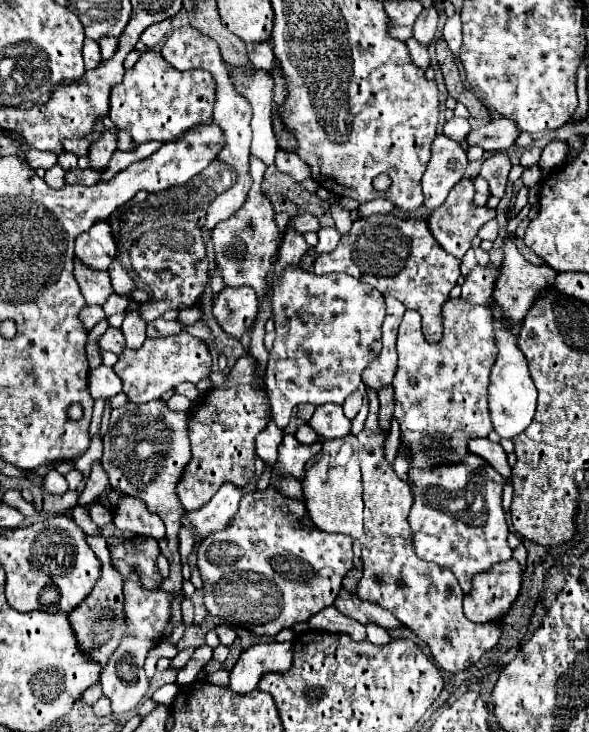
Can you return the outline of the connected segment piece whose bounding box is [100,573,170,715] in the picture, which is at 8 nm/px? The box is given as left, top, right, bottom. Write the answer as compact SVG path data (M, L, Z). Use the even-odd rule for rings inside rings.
M136 573L128 575L124 581L124 597L126 597L126 629L128 635L122 639L120 647L110 657L110 663L102 669L102 691L110 699L112 715L120 715L126 711L132 711L146 695L148 691L148 679L144 675L144 659L146 653L160 643L160 639L166 635L168 629L168 617L170 617L170 605L168 605L168 593L164 591L148 591L140 585L140 577Z

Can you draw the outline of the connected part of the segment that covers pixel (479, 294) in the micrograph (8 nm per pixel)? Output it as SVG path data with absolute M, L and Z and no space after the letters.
M492 263L484 267L476 267L474 271L470 271L470 275L462 285L462 297L474 305L488 305L488 299L494 293L498 275L500 275L500 269Z

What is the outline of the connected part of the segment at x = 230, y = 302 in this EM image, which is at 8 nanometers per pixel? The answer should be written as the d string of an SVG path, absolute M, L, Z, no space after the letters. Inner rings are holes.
M226 287L214 299L214 317L230 337L240 339L254 325L256 315L258 299L252 287Z

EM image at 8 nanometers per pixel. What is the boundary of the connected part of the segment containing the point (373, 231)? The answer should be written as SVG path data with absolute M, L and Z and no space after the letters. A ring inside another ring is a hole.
M388 213L356 219L334 251L316 257L312 273L346 273L376 287L382 295L396 297L406 309L414 309L422 315L424 337L430 339L430 343L438 343L444 333L442 305L448 301L450 291L460 277L460 259L448 255L436 243L428 221L400 219Z

